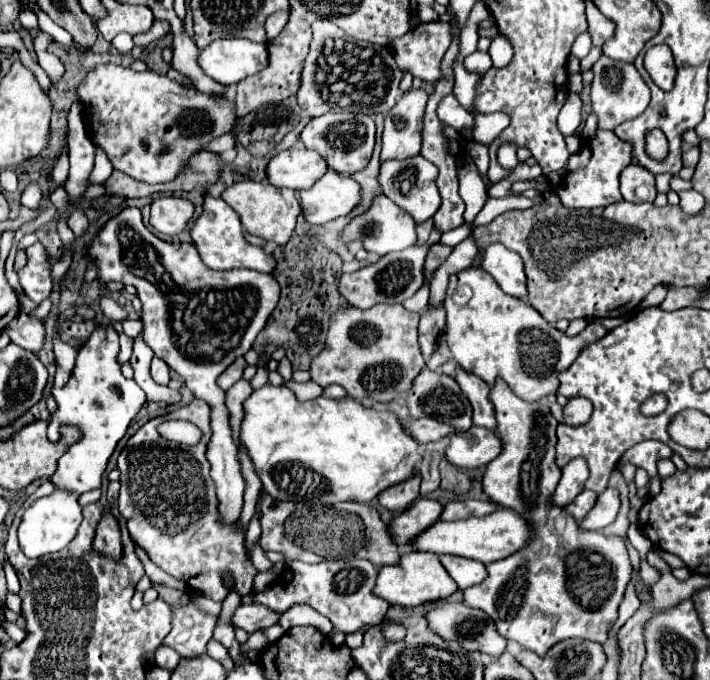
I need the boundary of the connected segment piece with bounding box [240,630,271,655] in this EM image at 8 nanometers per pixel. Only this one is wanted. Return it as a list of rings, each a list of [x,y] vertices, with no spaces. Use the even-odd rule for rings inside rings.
[[[253,632],[251,636],[249,636],[248,640],[241,646],[241,652],[247,655],[251,650],[261,651],[263,648],[267,648],[271,642],[269,642],[269,638],[265,636],[265,632]]]

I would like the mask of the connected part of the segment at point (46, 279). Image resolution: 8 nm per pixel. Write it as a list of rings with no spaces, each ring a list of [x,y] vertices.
[[[41,242],[33,244],[26,249],[27,266],[19,270],[19,280],[21,280],[21,288],[23,292],[33,300],[33,302],[41,302],[49,296],[51,288],[53,288],[53,280],[51,280],[51,266],[47,264],[47,252],[41,246]]]

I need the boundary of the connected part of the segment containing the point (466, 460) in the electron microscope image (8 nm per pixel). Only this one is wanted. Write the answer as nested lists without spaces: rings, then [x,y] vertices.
[[[471,426],[465,432],[457,432],[451,438],[451,444],[447,448],[447,460],[459,468],[479,468],[489,464],[493,458],[497,458],[503,450],[503,440],[497,436],[495,430],[487,430],[487,428],[479,428],[479,426]]]

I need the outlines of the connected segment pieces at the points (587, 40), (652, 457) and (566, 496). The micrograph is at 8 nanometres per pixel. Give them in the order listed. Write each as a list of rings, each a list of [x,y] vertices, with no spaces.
[[[586,30],[580,34],[573,43],[571,54],[577,56],[580,60],[584,58],[592,48],[591,36]]]
[[[649,440],[649,442],[639,442],[635,444],[633,448],[629,448],[623,458],[621,458],[621,464],[623,462],[631,462],[635,466],[643,466],[649,474],[649,478],[653,478],[657,474],[657,460],[659,458],[671,458],[671,448],[663,442],[655,442],[655,440]]]
[[[581,458],[571,460],[571,464],[567,464],[567,468],[563,468],[563,476],[551,496],[551,502],[559,508],[565,508],[569,502],[573,502],[583,492],[583,484],[585,484],[587,476],[589,476],[587,464],[583,464]]]

